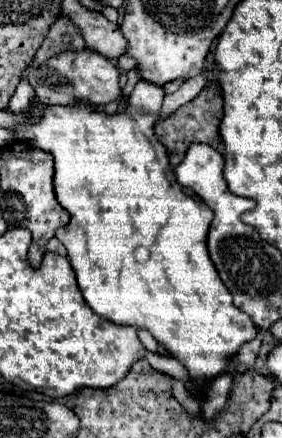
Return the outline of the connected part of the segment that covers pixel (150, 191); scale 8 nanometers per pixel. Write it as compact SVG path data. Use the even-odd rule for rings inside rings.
M140 80L132 94L130 94L130 108L126 108L124 112L118 112L114 116L106 116L104 112L96 112L92 108L62 108L62 106L44 106L44 116L38 124L28 124L22 126L18 130L18 138L20 140L28 140L30 146L38 146L46 152L50 152L54 156L54 192L58 202L70 212L70 222L64 228L58 228L56 238L66 246L68 250L68 260L76 272L76 280L80 286L80 292L84 296L84 300L88 302L88 306L102 316L108 322L120 324L120 326L132 326L136 330L148 330L154 340L158 342L158 346L162 346L172 358L176 358L190 376L188 386L188 394L196 400L202 402L202 382L210 382L214 376L220 376L226 372L230 360L238 354L238 350L242 348L242 344L246 344L248 340L256 338L256 326L250 320L250 316L246 316L246 312L242 312L238 306L234 306L230 292L224 288L218 270L214 268L214 262L208 256L208 248L206 248L206 232L210 228L210 220L212 220L212 212L210 208L206 208L204 200L190 192L188 188L182 188L176 180L174 180L174 172L168 164L168 156L166 156L166 148L162 148L162 144L158 144L156 136L154 136L154 120L156 114L162 106L162 98L164 98L164 88L150 84L146 80Z

